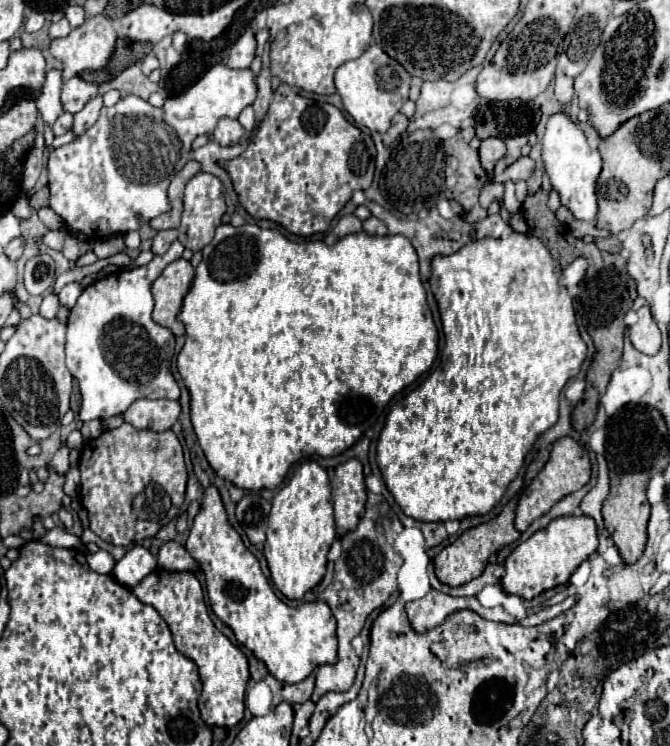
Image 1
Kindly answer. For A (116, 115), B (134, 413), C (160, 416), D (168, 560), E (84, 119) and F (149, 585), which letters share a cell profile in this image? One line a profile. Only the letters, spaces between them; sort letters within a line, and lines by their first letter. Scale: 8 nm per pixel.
A
B C
D
E
F

